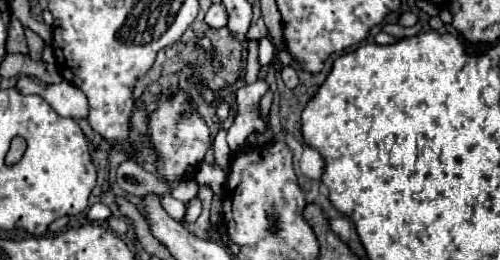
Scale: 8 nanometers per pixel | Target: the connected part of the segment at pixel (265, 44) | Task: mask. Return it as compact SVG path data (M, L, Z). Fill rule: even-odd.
M270 37L260 39L260 45L258 45L258 61L260 61L260 67L266 67L266 65L272 63L272 53L274 53L274 43L270 41Z

